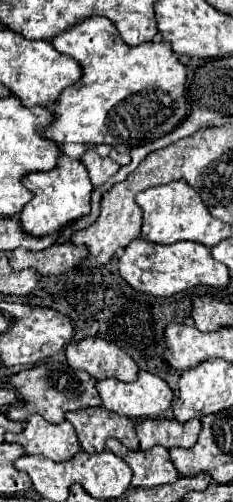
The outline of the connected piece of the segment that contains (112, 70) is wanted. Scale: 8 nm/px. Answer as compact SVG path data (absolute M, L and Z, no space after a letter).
M92 16L52 38L52 44L58 52L78 60L84 74L80 82L60 94L54 108L56 120L46 128L46 138L60 144L110 144L132 150L170 134L188 118L188 70L166 42L154 40L130 48L122 42L116 26L108 18Z

